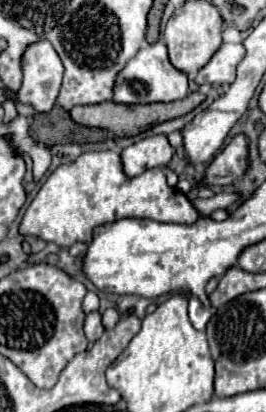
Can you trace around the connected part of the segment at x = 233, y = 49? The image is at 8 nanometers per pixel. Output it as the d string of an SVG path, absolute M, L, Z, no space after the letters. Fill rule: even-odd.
M221 44L221 48L213 54L213 58L199 70L195 82L223 86L235 80L235 68L245 56L243 44Z

